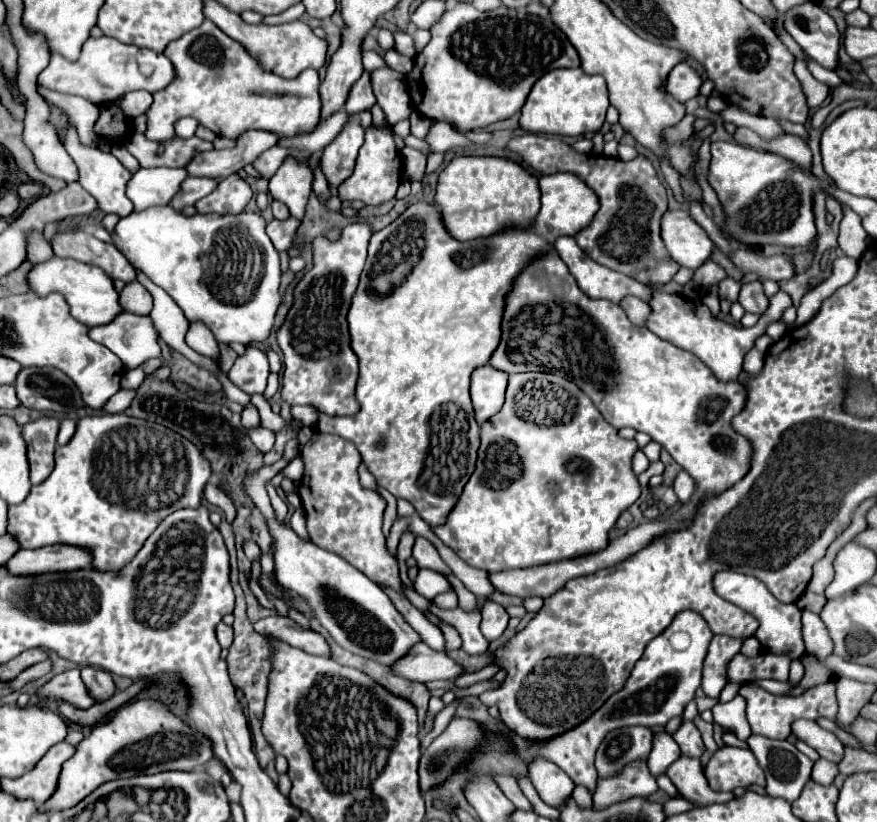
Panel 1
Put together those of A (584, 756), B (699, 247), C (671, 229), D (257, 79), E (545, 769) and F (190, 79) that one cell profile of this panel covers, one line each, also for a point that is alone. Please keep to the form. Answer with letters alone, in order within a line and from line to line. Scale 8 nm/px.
A
B C
D F
E

